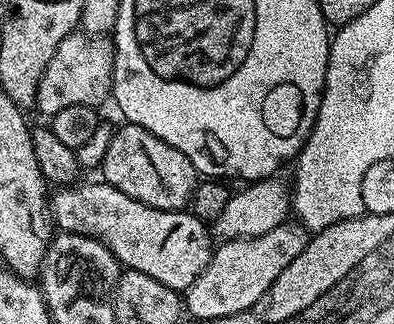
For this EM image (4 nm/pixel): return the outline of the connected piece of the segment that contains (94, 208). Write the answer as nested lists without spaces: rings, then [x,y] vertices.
[[[78,181],[76,184],[65,184],[54,189],[57,191],[52,191],[49,199],[49,216],[54,227],[61,232],[88,234],[90,238],[98,238],[112,251],[122,267],[143,272],[151,276],[151,280],[159,280],[159,284],[172,290],[178,292],[188,290],[190,284],[201,275],[203,268],[209,263],[211,234],[206,223],[185,210],[151,208],[139,200],[131,200],[127,192],[119,192],[119,188],[115,188],[110,182],[96,181]]]

